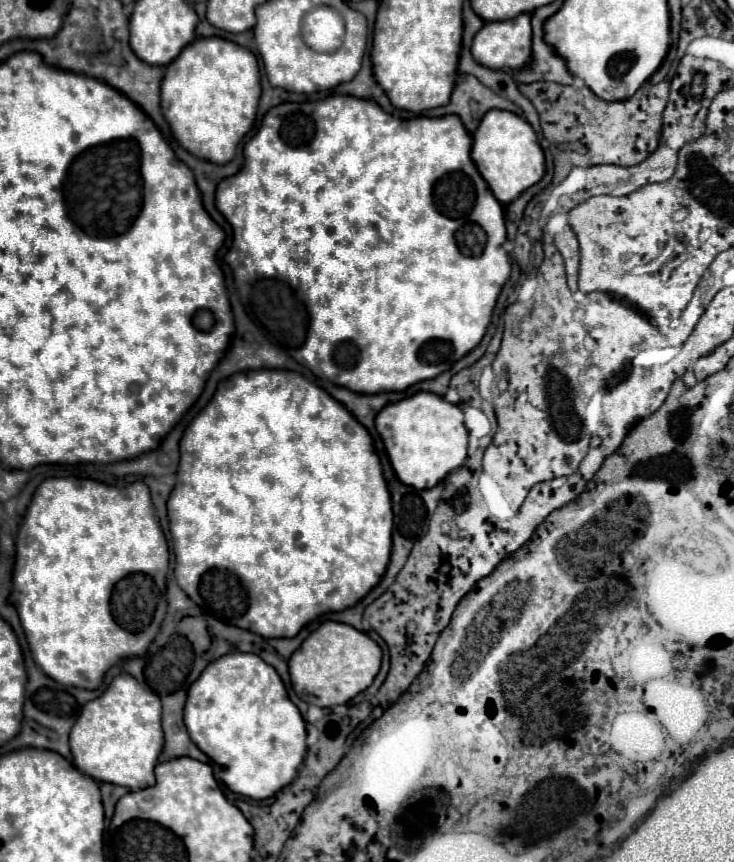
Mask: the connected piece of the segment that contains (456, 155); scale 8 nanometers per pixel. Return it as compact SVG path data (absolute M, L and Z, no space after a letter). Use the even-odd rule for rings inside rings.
M330 96L318 102L302 104L286 102L268 110L260 130L244 146L244 166L240 168L240 172L230 178L224 178L218 184L216 208L230 222L234 234L232 248L226 254L226 262L234 270L234 282L250 282L250 276L258 278L258 274L262 274L262 278L278 278L278 282L286 282L290 290L306 294L306 318L310 318L310 322L306 322L306 334L302 334L302 342L294 346L296 362L308 368L320 368L328 376L328 380L358 394L380 394L392 390L400 392L416 382L430 380L446 372L454 362L466 356L482 340L502 286L510 278L512 266L508 252L504 250L504 210L502 204L494 198L494 194L490 194L490 188L486 186L486 180L478 174L474 162L470 162L472 144L472 135L462 126L462 120L458 116L420 116L400 120L386 114L376 102L354 96ZM458 228L466 230L466 250L462 250L466 252L466 256L460 252L454 236Z

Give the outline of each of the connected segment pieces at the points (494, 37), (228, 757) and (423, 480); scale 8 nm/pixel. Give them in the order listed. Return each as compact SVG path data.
M520 14L502 22L486 22L474 36L472 54L476 62L482 62L482 66L490 66L492 70L518 70L530 64L530 38L530 14Z
M230 652L210 662L206 670L192 682L184 708L184 724L192 742L210 756L222 770L215 778L232 792L245 798L264 800L290 784L304 760L306 724L300 710L290 702L286 688L276 670L256 654Z
M416 392L414 396L384 406L376 416L376 430L382 436L396 476L416 490L434 488L466 458L468 430L462 410L432 392Z

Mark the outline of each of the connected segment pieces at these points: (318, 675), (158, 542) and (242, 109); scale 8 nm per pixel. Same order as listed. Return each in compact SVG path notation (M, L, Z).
M328 620L320 624L290 656L290 682L298 698L304 702L320 708L332 708L366 690L380 670L380 660L382 650L370 636L348 624Z
M48 478L36 488L24 520L26 522L22 522L16 536L14 596L10 592L8 604L14 604L32 658L44 674L66 686L94 690L102 684L102 676L112 664L122 658L144 654L146 646L154 640L154 634L158 634L158 622L152 622L144 632L132 634L120 628L110 612L110 592L118 578L128 576L130 570L152 576L158 586L166 584L170 552L154 518L150 490L144 482L116 488L90 478Z
M196 38L166 66L162 80L164 118L184 150L214 164L226 164L234 158L238 142L254 124L258 100L258 62L250 50L230 40Z

